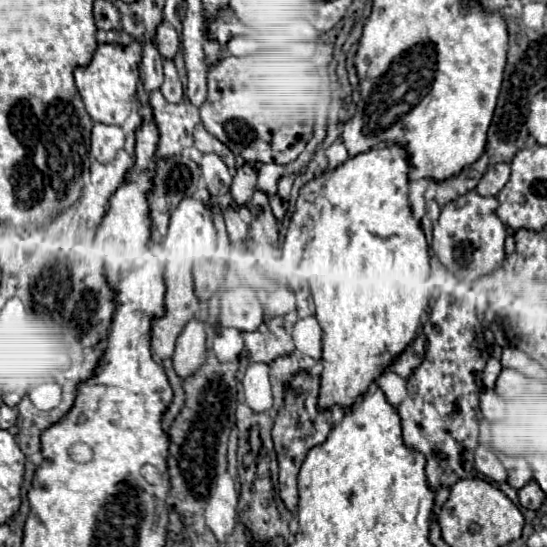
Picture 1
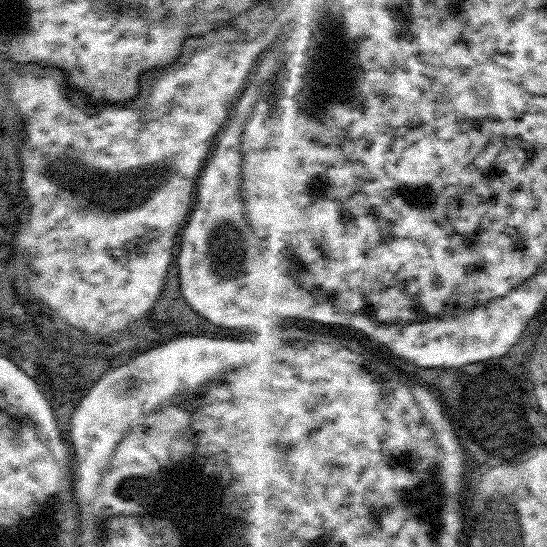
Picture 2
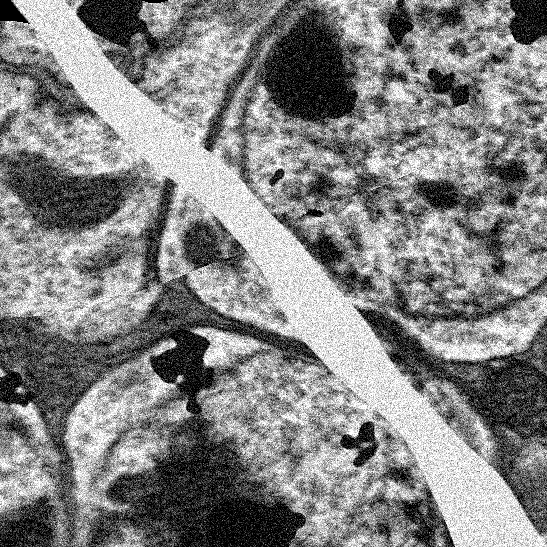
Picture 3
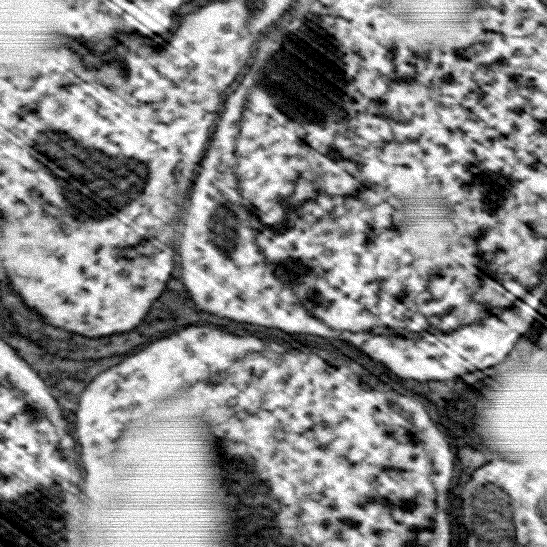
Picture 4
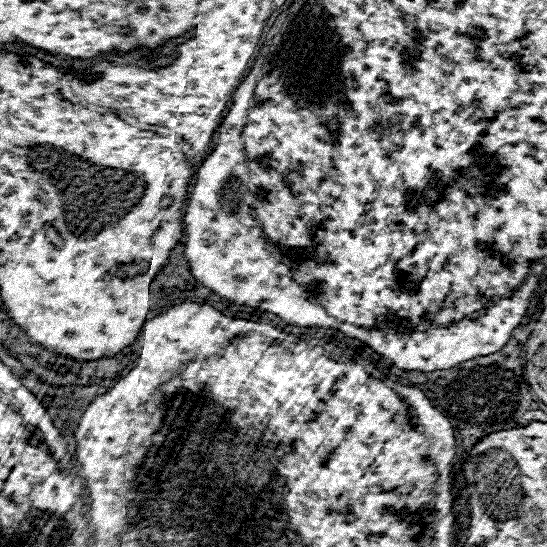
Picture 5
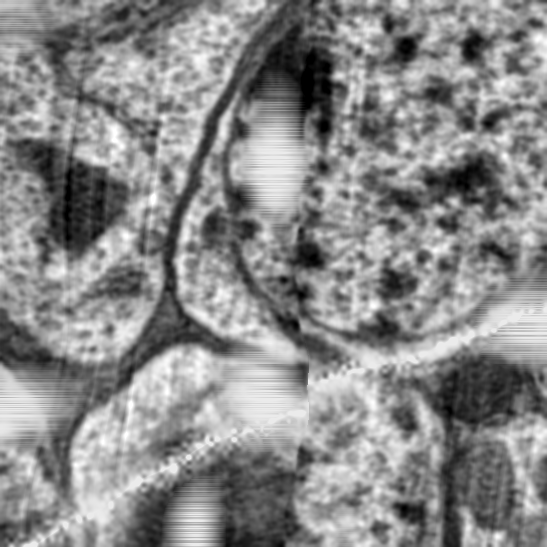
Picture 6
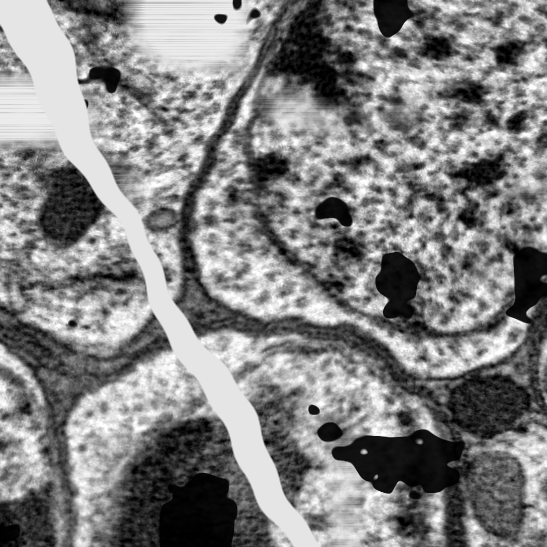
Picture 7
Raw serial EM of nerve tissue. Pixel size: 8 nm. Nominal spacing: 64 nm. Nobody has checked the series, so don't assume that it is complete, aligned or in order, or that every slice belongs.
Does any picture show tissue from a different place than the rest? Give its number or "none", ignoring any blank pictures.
1

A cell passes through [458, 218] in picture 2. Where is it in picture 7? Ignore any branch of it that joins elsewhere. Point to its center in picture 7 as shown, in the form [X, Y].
[409, 203]

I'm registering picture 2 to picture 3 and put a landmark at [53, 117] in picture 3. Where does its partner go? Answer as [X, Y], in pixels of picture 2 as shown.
[81, 108]

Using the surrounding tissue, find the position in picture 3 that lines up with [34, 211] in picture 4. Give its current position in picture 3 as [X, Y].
[0, 233]

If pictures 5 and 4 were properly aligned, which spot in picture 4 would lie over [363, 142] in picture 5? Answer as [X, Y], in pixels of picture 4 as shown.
[364, 156]

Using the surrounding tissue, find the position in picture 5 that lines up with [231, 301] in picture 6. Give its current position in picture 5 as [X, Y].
[245, 266]

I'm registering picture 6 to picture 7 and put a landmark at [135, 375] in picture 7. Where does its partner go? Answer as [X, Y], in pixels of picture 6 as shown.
[134, 388]

